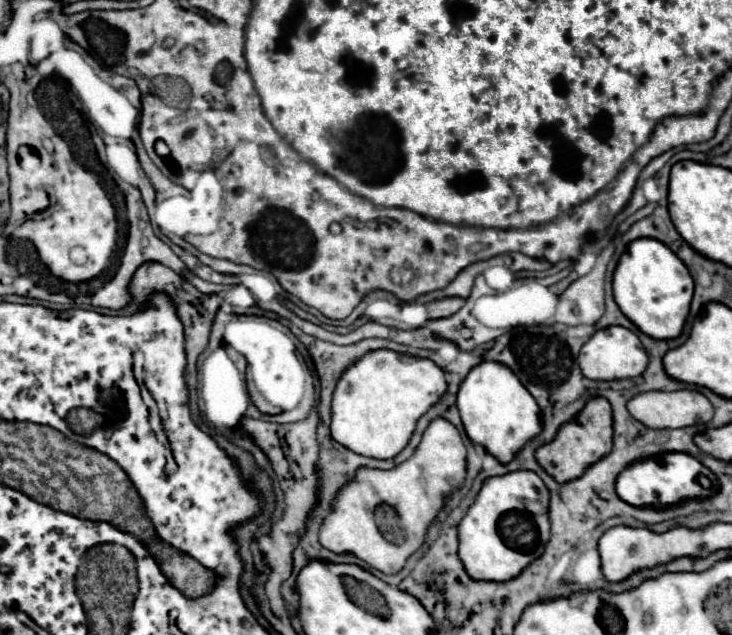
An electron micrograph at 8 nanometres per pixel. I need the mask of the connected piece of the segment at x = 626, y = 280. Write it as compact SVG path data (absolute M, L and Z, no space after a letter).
M638 238L628 244L628 250L622 254L618 268L614 272L614 300L624 312L624 316L630 318L630 322L636 324L646 336L654 336L656 340L678 338L690 312L692 294L694 294L694 282L688 268L666 244L652 238Z

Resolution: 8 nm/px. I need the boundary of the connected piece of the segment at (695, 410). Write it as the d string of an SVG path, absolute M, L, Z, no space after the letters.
M678 390L678 392L644 392L628 402L628 412L648 428L688 428L694 424L706 424L712 420L714 410L706 396L700 392Z

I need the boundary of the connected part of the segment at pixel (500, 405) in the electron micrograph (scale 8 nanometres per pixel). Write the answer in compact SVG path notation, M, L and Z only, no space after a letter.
M482 362L470 370L458 392L458 410L466 436L502 464L514 460L524 444L542 432L540 406L520 384L514 372L498 362Z

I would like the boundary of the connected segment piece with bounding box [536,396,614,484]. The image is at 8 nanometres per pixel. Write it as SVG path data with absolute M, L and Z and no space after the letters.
M592 398L584 410L576 416L574 422L564 424L556 438L536 450L538 464L560 484L576 480L590 468L590 464L602 460L602 456L608 456L612 450L612 434L614 434L614 420L612 420L612 408L606 398Z

